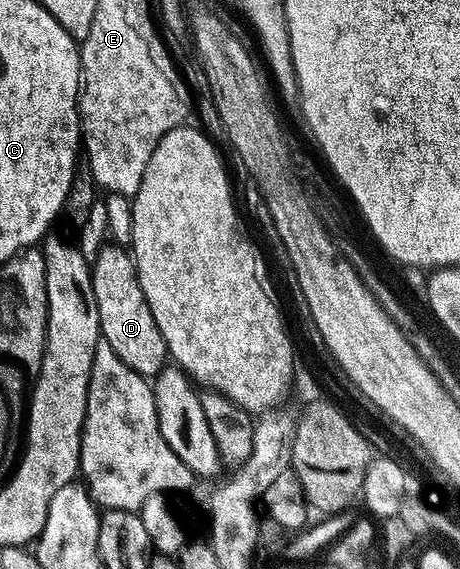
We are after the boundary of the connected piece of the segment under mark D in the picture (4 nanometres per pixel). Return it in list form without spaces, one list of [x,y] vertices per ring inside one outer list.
[[[102,246],[90,263],[94,301],[98,301],[100,333],[110,349],[114,349],[114,353],[118,353],[118,357],[122,357],[122,361],[134,369],[134,373],[154,377],[169,362],[168,346],[162,333],[158,333],[158,325],[154,325],[150,305],[146,305],[142,285],[136,276],[136,260],[123,246],[111,246]]]

